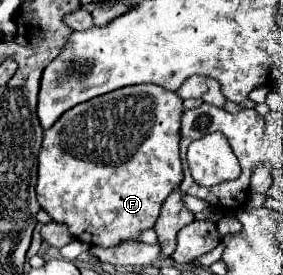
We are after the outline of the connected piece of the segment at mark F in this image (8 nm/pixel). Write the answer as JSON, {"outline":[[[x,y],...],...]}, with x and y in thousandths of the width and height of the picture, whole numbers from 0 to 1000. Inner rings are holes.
{"outline":[[[456,309],[442,324],[413,324],[413,338],[378,338],[371,353],[336,353],[322,367],[300,367],[286,382],[265,382],[258,396],[244,396],[244,411],[216,418],[208,440],[187,455],[187,469],[159,476],[159,505],[138,549],[138,651],[131,651],[131,731],[145,745],[152,767],[173,775],[173,789],[194,811],[223,811],[237,818],[244,847],[314,891],[343,891],[364,905],[392,905],[392,898],[420,898],[449,876],[491,876],[491,855],[519,833],[541,833],[562,775],[569,775],[569,745],[576,731],[597,716],[597,702],[633,680],[640,651],[647,651],[647,607],[640,607],[640,556],[633,556],[633,469],[640,469],[640,418],[647,418],[647,367],[640,353],[625,353],[625,331],[597,331],[569,309]]]}

